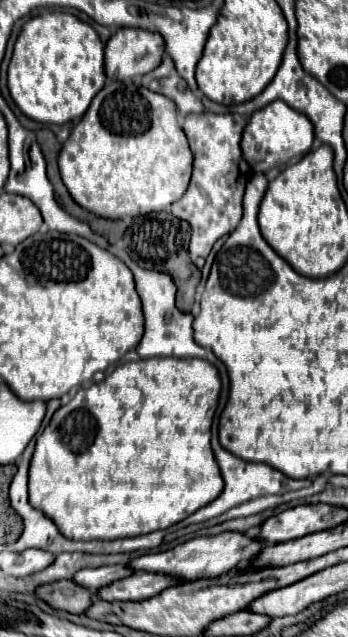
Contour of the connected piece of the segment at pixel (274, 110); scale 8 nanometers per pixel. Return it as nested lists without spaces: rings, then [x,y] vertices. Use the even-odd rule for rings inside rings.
[[[275,100],[273,104],[257,110],[245,132],[243,132],[243,156],[245,160],[251,164],[253,172],[267,172],[269,168],[275,168],[279,164],[287,164],[289,158],[297,158],[297,156],[305,156],[311,148],[313,148],[313,124],[309,122],[309,118],[305,118],[305,114],[293,110],[291,106],[287,106],[281,100]]]

